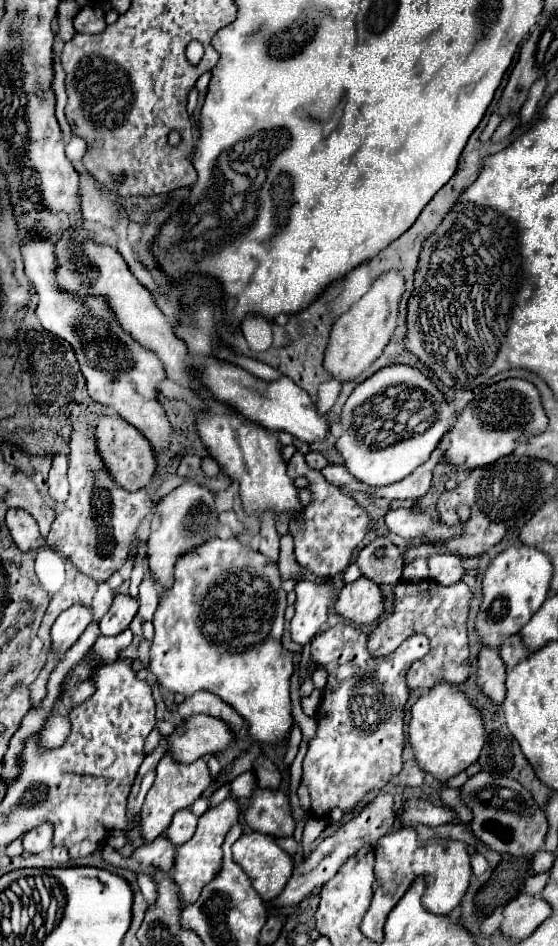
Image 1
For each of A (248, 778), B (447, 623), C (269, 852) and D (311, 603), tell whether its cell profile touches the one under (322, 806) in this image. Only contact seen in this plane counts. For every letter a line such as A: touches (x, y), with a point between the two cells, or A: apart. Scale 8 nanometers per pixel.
A: apart
B: touches (397, 648)
C: apart
D: touches (315, 635)

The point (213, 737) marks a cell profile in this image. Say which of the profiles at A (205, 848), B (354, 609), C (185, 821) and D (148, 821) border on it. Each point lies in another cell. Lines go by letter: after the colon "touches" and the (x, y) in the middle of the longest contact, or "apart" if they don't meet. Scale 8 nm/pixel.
A: apart
B: apart
C: apart
D: touches (184, 762)

